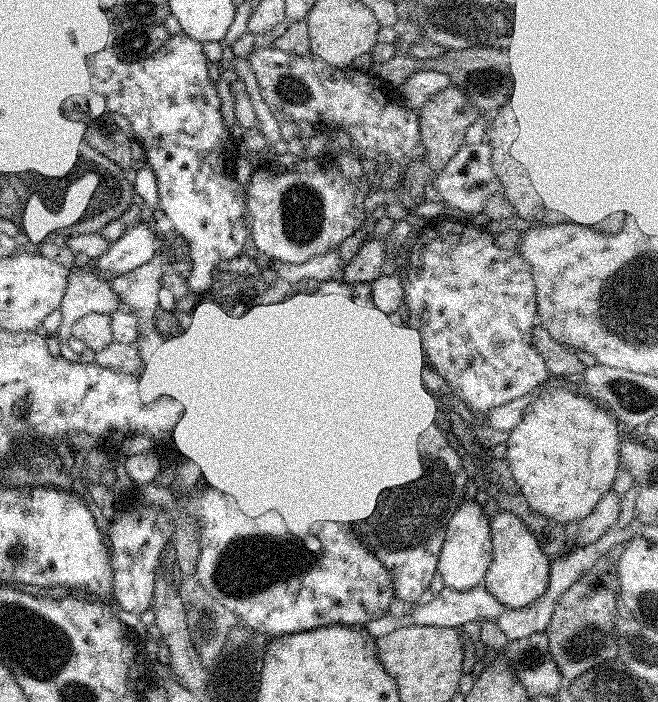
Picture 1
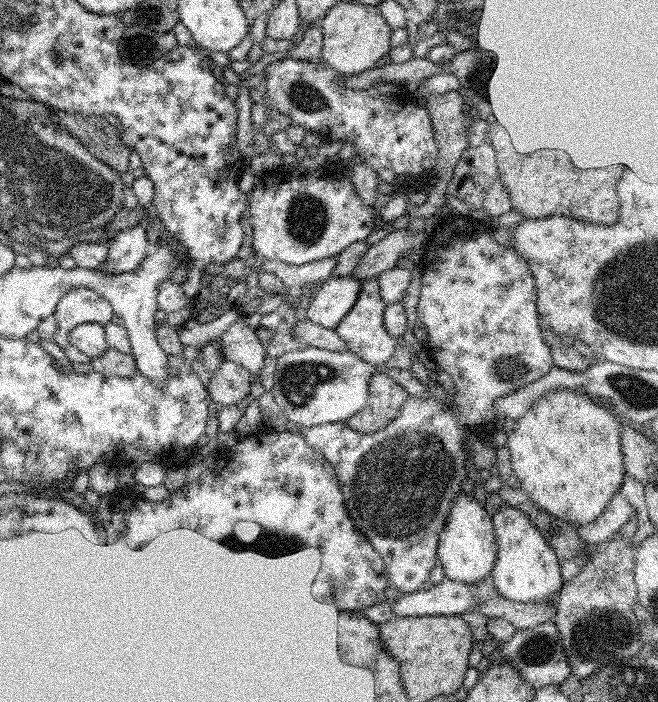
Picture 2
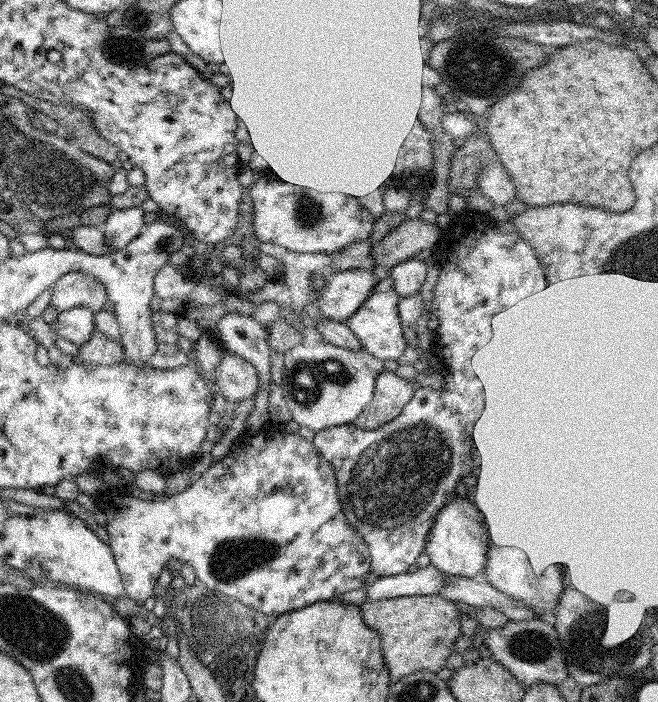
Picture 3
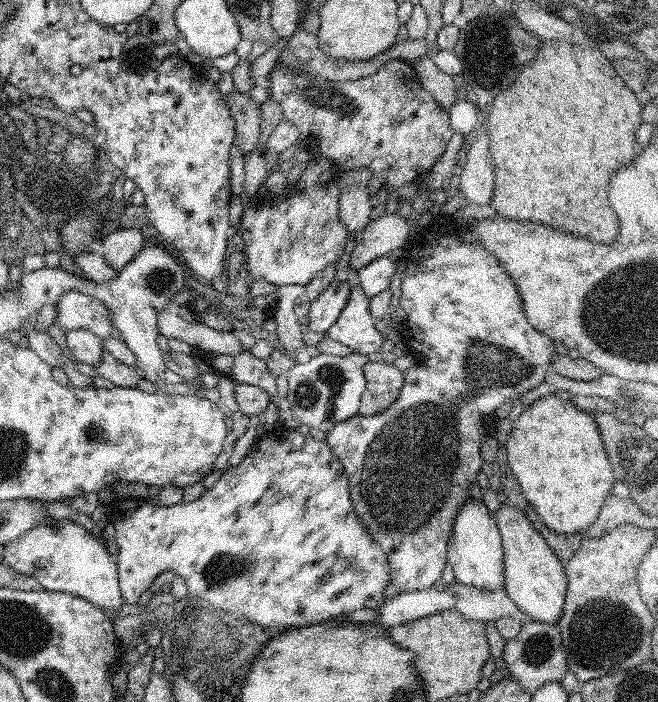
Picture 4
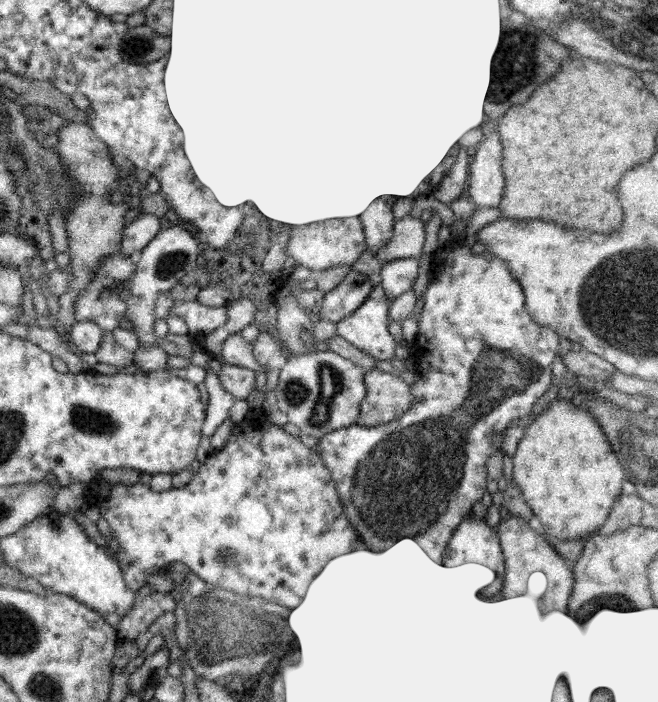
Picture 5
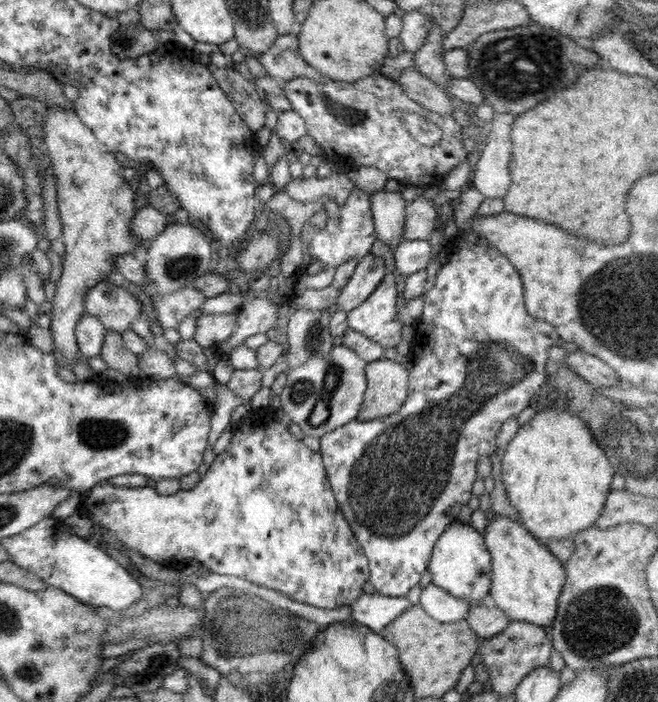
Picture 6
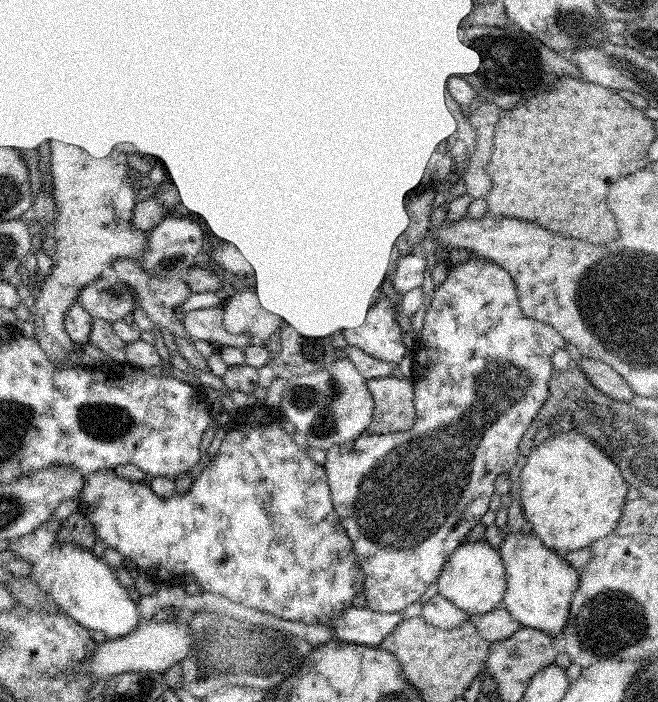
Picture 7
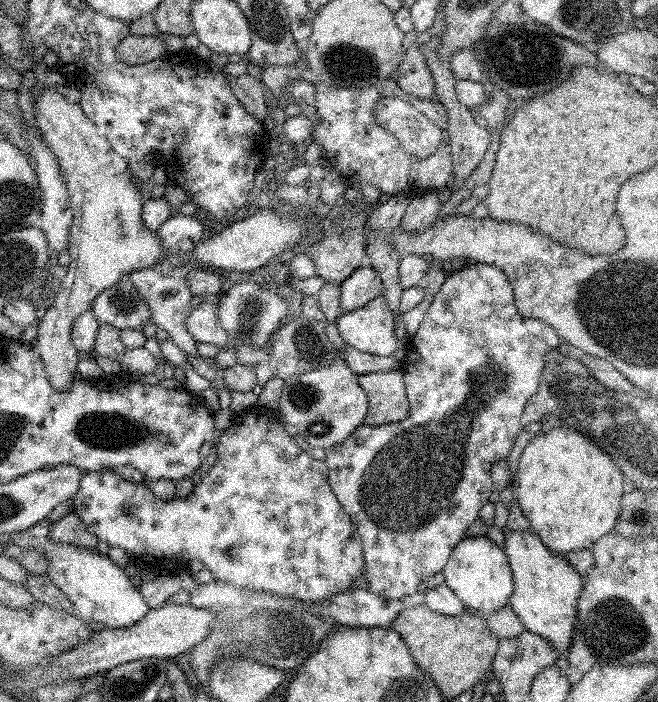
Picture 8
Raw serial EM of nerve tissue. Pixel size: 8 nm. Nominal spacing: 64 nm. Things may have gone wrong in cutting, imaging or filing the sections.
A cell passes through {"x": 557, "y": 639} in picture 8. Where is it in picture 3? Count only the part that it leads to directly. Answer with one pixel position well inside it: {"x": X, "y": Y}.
{"x": 523, "y": 570}

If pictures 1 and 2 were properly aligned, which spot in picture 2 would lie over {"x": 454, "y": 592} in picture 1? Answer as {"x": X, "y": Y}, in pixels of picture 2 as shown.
{"x": 454, "y": 580}

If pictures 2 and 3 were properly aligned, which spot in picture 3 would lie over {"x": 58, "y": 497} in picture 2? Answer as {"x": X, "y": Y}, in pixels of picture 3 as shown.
{"x": 48, "y": 499}

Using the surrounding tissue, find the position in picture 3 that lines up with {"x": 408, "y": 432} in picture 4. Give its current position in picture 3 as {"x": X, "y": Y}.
{"x": 403, "y": 447}

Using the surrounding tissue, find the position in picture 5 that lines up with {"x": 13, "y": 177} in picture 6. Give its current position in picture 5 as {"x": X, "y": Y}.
{"x": 19, "y": 187}

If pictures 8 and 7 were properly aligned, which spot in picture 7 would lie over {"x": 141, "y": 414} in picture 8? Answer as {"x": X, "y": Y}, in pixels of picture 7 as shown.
{"x": 144, "y": 408}

